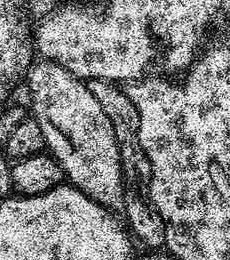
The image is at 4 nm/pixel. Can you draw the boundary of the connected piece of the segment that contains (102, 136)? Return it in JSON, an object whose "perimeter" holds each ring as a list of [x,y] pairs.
{"perimeter":[[[46,59],[40,62],[40,65],[39,62],[32,64],[31,68],[26,70],[25,88],[29,94],[30,112],[35,121],[41,123],[41,135],[45,135],[46,152],[61,163],[64,178],[74,188],[94,199],[96,205],[103,205],[112,211],[122,210],[125,205],[125,174],[123,171],[125,157],[121,152],[121,146],[113,131],[113,123],[109,115],[105,115],[101,103],[93,99],[93,91],[89,91],[87,82],[65,71],[65,67],[57,63]]]}

